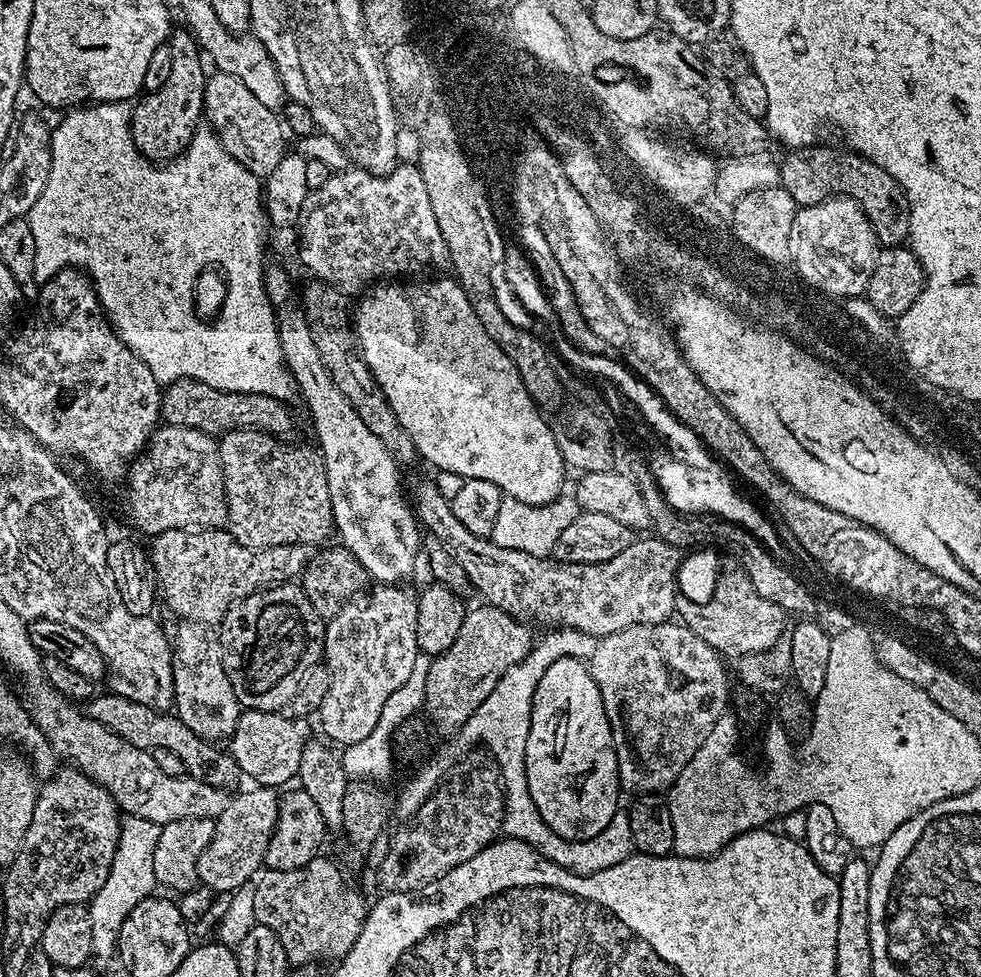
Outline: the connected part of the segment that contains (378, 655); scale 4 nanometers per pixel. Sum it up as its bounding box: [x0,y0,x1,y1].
[318,583,418,745]

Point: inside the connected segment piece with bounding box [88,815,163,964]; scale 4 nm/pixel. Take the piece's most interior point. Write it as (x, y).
(131, 879)

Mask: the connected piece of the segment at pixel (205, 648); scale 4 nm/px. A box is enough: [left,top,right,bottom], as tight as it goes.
[172,620,242,742]

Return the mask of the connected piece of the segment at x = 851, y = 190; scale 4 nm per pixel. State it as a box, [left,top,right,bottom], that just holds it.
[783,146,910,246]

